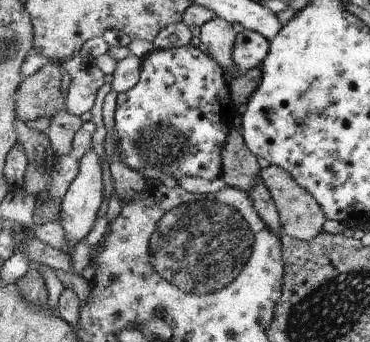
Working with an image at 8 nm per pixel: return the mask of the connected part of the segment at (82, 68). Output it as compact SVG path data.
M79 54L61 66L71 77L65 109L80 117L93 107L97 91L105 83L104 74L93 58Z

